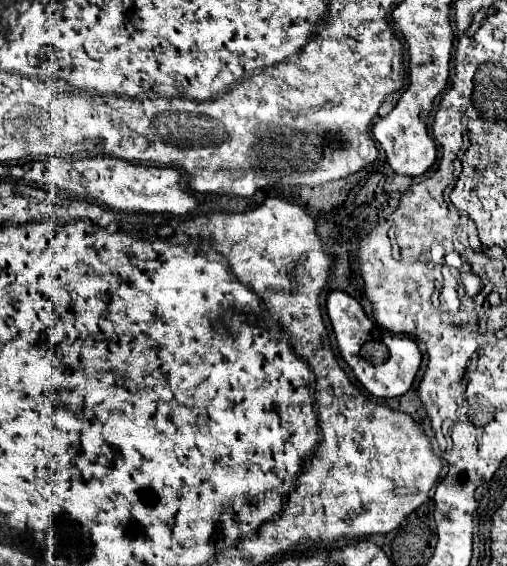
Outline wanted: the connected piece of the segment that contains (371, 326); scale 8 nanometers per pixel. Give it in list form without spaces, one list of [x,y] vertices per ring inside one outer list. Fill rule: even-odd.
[[[334,290],[326,296],[326,314],[330,318],[338,352],[350,366],[356,380],[374,396],[378,398],[392,398],[402,396],[410,390],[416,372],[422,362],[422,354],[418,344],[408,336],[392,336],[380,330],[362,310],[360,302],[348,296],[342,290]],[[372,346],[386,346],[386,348],[372,348]]]

